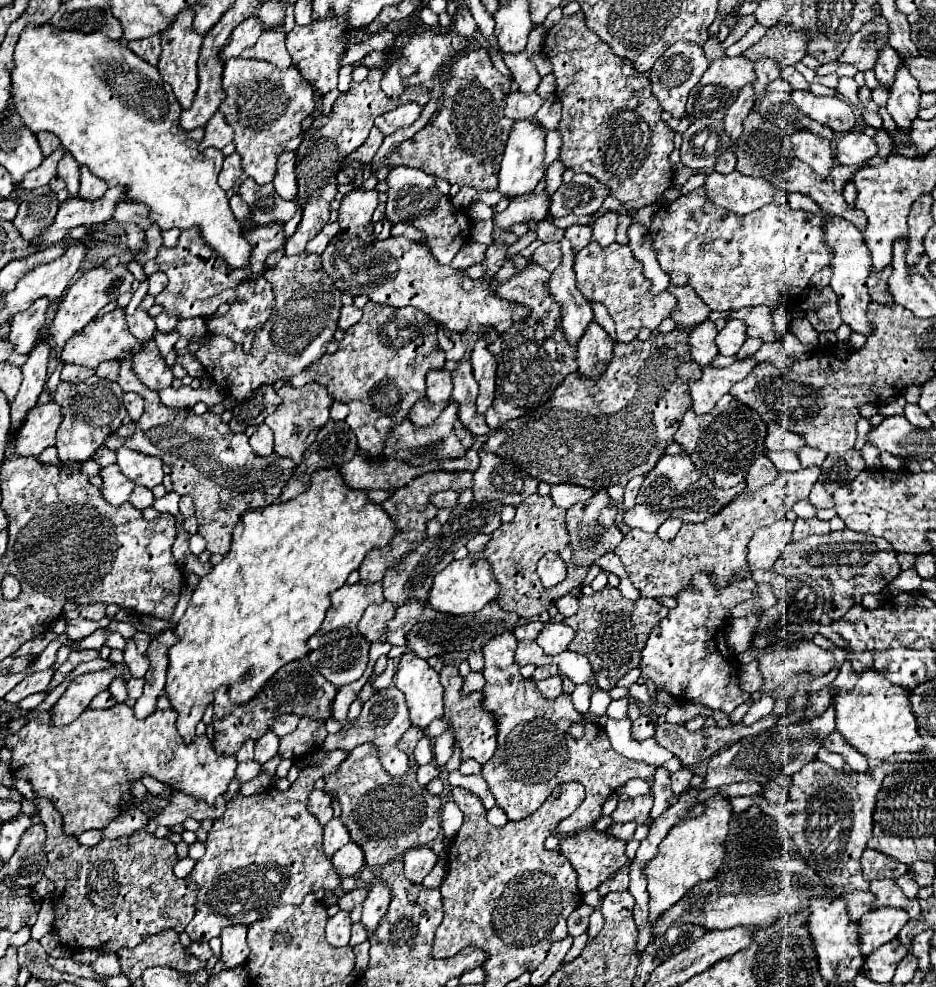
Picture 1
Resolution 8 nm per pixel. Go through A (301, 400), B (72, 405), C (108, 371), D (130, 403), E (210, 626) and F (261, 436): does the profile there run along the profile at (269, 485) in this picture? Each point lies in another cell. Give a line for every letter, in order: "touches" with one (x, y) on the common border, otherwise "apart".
A: touches (286, 457)
B: touches (120, 387)
C: touches (119, 372)
D: touches (143, 401)
E: touches (233, 530)
F: touches (257, 453)

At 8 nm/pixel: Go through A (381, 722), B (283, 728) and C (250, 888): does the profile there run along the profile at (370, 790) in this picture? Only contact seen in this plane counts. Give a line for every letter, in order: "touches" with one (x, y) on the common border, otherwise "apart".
A: touches (380, 758)
B: apart
C: touches (340, 765)

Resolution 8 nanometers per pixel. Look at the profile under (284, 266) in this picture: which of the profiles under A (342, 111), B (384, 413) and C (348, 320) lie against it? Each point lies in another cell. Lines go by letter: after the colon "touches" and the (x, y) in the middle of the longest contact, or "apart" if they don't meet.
A: touches (295, 255)
B: touches (306, 367)
C: touches (338, 317)

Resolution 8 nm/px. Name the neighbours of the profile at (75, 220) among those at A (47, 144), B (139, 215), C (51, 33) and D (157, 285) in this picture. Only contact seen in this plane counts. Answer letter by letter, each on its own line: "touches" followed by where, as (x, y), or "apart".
A: apart
B: touches (116, 208)
C: touches (124, 187)
D: apart

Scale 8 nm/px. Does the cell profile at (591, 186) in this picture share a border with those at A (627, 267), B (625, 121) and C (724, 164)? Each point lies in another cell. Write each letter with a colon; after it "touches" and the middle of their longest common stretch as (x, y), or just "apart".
A: apart
B: touches (597, 179)
C: apart

